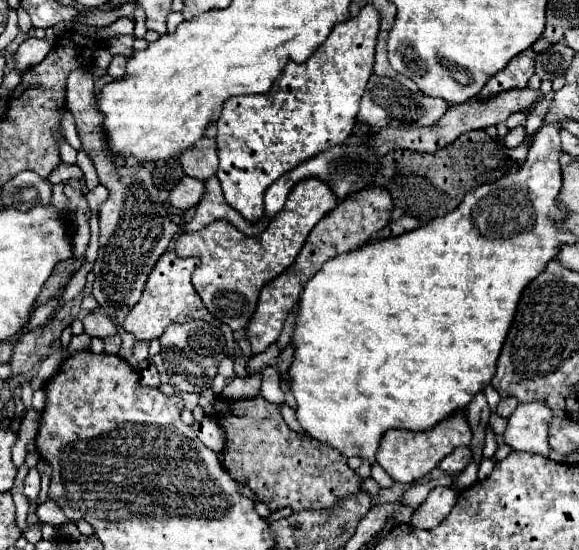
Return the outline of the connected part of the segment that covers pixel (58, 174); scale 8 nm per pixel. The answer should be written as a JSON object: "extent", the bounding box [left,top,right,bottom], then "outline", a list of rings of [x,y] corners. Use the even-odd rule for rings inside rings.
{"extent":[48,163,82,183],"outline":[[[60,163],[60,167],[56,167],[52,173],[50,173],[50,177],[48,177],[48,181],[50,183],[66,183],[68,179],[82,179],[82,171],[78,169],[78,165],[66,165],[66,163]]]}

